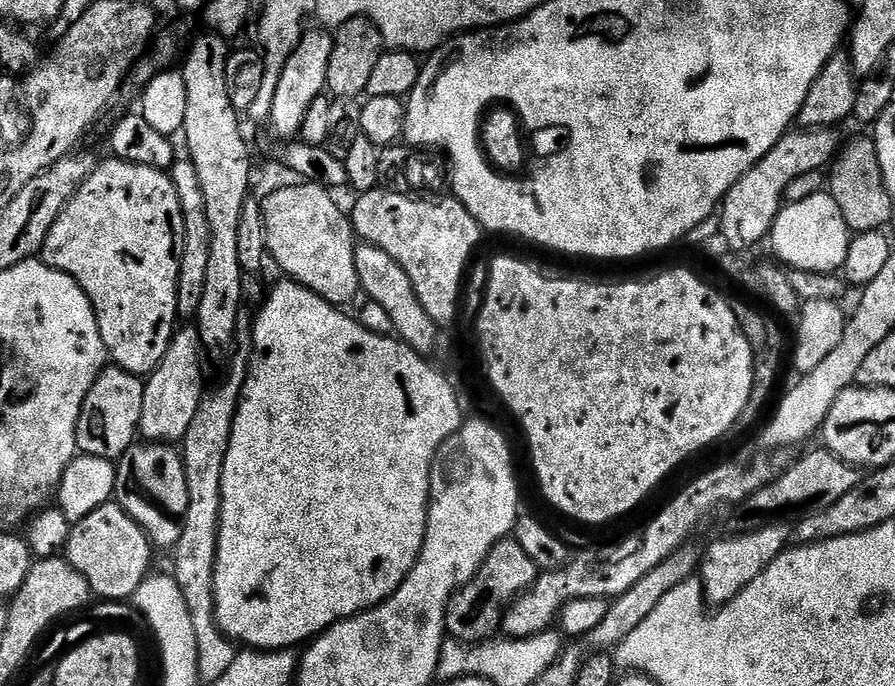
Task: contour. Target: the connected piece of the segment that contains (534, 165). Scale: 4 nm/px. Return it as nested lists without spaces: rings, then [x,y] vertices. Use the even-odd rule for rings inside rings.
[[[508,96],[487,100],[484,108],[476,112],[476,152],[480,152],[484,168],[488,168],[496,180],[504,180],[504,184],[532,184],[532,180],[536,180],[536,172],[556,160],[556,156],[568,152],[571,144],[572,128],[564,128],[564,124],[532,128],[532,124],[528,124],[528,116],[520,112],[520,104],[516,104],[516,100],[508,100]]]

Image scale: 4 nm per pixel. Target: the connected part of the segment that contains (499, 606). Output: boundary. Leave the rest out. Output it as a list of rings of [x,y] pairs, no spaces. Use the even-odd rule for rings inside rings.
[[[515,538],[500,540],[482,562],[478,574],[474,574],[471,582],[450,598],[444,623],[445,633],[464,644],[483,644],[484,641],[493,639],[501,631],[504,613],[521,594],[532,587],[537,575],[534,558],[530,558],[530,554],[518,546]]]

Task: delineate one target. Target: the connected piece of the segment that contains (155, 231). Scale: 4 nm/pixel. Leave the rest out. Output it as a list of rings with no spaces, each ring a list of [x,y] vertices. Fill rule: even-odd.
[[[108,158],[108,161],[97,163],[96,168],[85,178],[82,186],[70,198],[70,202],[62,210],[58,222],[50,226],[50,234],[46,238],[42,249],[42,259],[46,266],[59,272],[70,274],[82,290],[86,290],[86,298],[90,298],[90,306],[94,306],[94,314],[98,318],[98,330],[102,334],[104,348],[108,352],[108,359],[115,367],[126,370],[130,374],[141,378],[147,377],[162,362],[166,350],[172,341],[172,334],[178,327],[178,313],[176,310],[176,291],[178,290],[178,270],[182,262],[184,249],[184,223],[182,222],[182,206],[178,206],[178,190],[174,190],[174,182],[167,171],[138,166],[125,160]]]

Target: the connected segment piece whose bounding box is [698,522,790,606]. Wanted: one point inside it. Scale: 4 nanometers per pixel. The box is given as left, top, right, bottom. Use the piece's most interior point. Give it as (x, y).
(728, 566)

